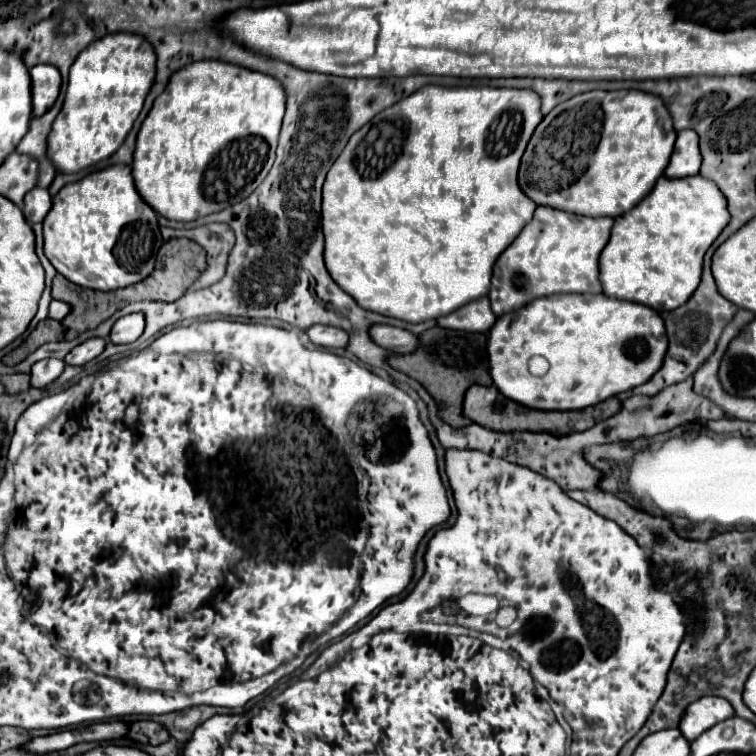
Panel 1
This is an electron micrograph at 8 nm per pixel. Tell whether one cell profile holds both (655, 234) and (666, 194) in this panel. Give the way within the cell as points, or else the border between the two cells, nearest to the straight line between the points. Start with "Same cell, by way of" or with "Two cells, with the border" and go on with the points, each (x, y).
Same cell, by way of (653, 212)

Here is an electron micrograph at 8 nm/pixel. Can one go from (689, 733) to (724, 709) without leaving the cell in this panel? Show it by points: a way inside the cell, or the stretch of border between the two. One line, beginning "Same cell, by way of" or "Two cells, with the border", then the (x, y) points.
Same cell, by way of (703, 715)

